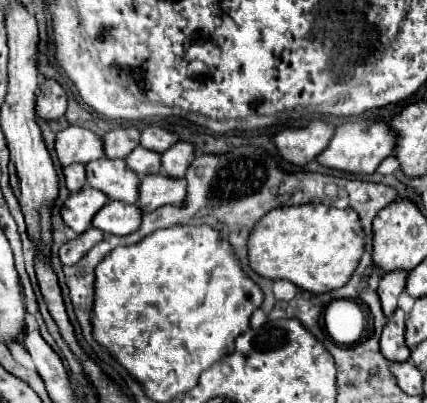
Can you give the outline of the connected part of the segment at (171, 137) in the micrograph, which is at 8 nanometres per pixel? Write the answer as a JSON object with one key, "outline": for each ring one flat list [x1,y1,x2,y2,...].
{"outline":[[149,126,141,134,141,146,155,150,155,152,165,152,169,146,173,146,179,140,177,134,161,128,161,126]]}

